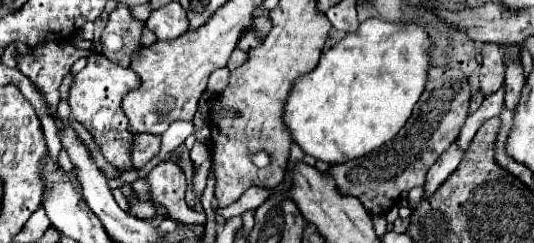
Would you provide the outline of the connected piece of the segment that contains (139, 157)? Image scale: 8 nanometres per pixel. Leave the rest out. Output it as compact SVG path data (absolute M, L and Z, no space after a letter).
M138 134L134 140L134 152L132 152L132 162L134 168L144 168L158 152L160 152L160 136L148 136L148 134Z

